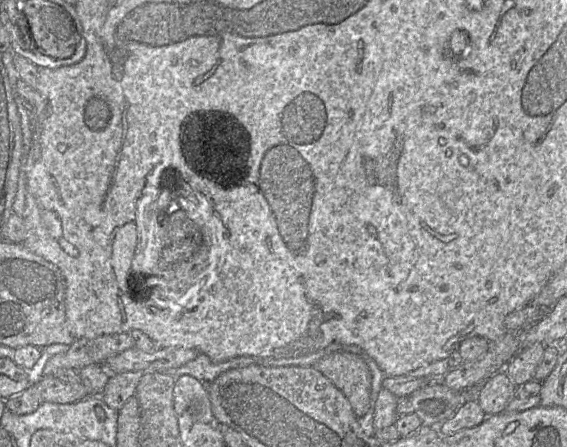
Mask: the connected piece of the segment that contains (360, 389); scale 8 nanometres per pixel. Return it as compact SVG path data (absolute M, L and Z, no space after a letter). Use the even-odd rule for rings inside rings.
M337 351L322 357L314 367L344 393L358 418L367 413L372 375L363 357Z

